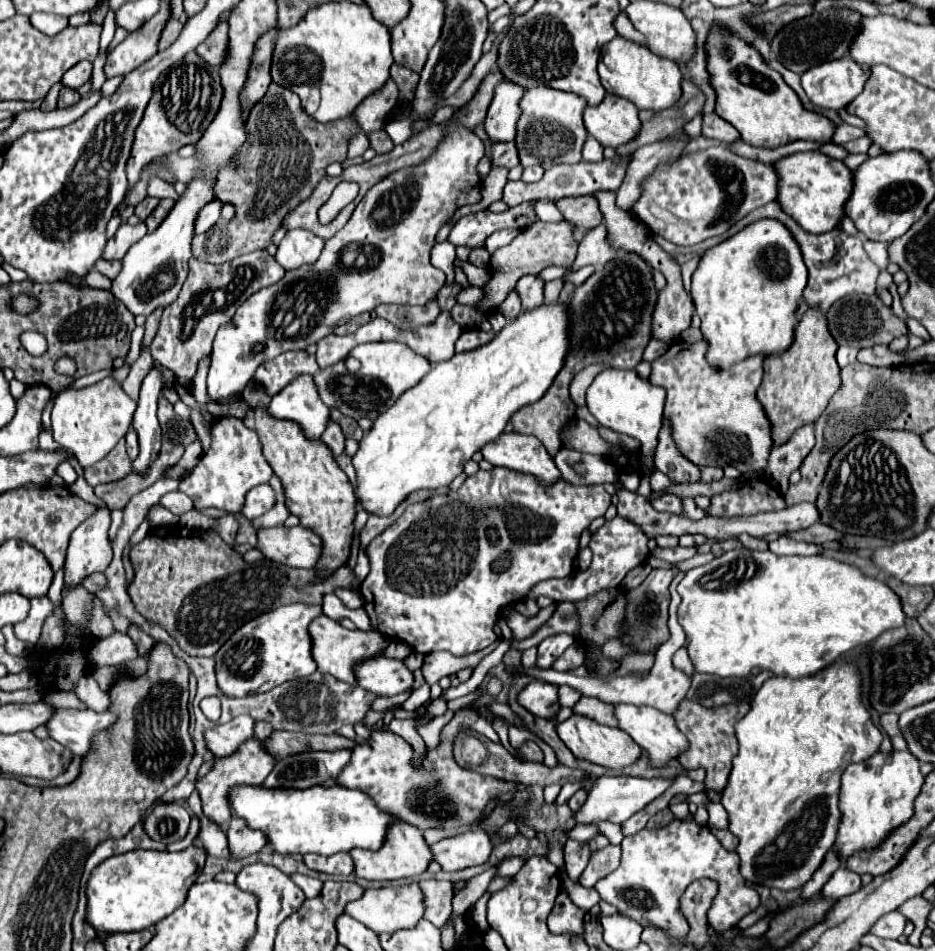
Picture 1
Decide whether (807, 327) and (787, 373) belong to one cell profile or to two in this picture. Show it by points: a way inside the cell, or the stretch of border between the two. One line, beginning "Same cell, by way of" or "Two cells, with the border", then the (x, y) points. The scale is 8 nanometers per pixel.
Same cell, by way of (794, 376)

